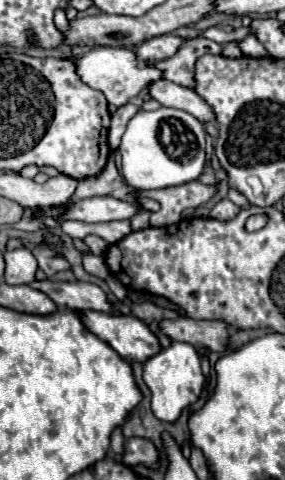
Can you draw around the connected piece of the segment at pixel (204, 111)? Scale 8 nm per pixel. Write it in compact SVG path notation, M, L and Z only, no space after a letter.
M159 80L159 82L151 84L149 94L151 94L151 98L155 98L163 106L179 108L179 110L189 112L201 124L215 120L215 112L211 112L211 106L191 88L177 86L177 84L169 82L169 80Z

